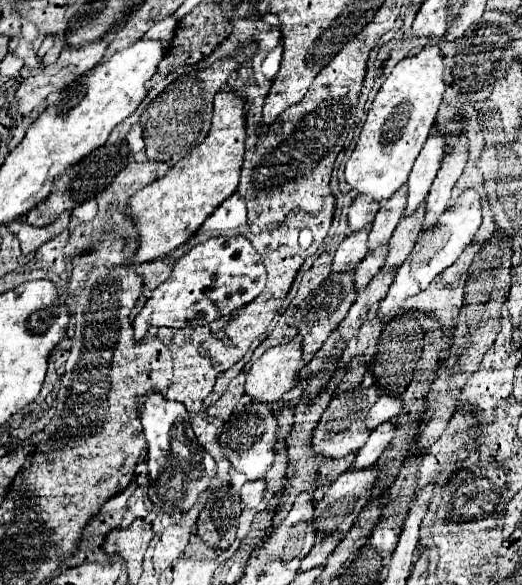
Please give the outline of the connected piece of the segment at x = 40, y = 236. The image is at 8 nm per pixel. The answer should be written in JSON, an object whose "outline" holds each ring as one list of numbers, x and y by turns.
{"outline":[[64,211,54,223,50,223,46,227,32,227,32,225,24,223,22,229,18,231,22,253,30,255,30,253,38,251,46,241,50,241,52,237,62,233,68,227,68,221,70,221,70,211]]}

